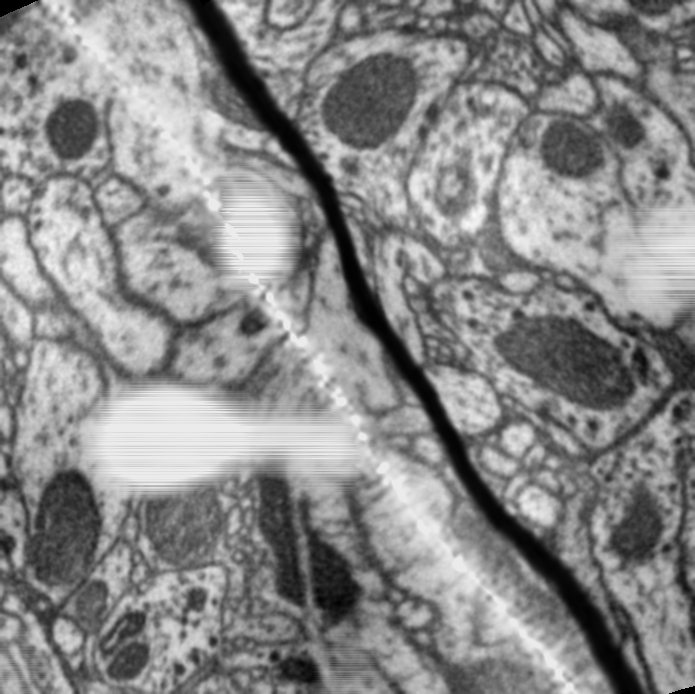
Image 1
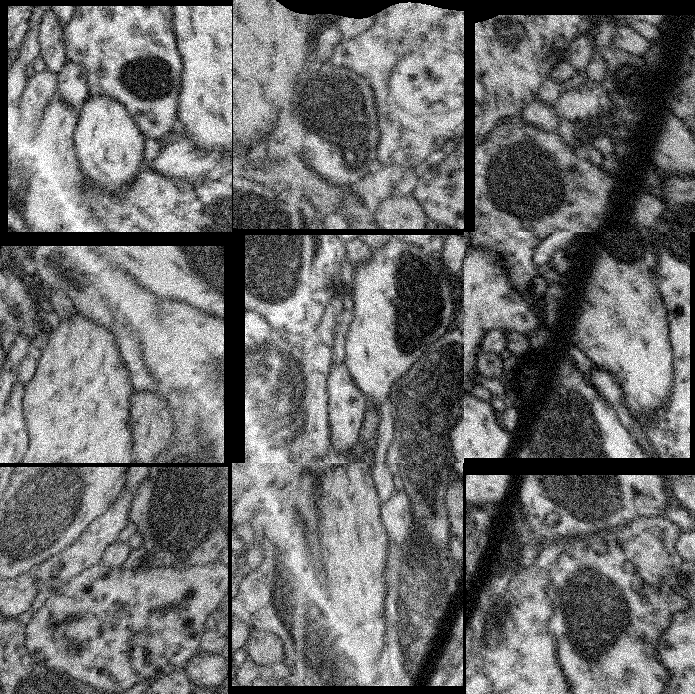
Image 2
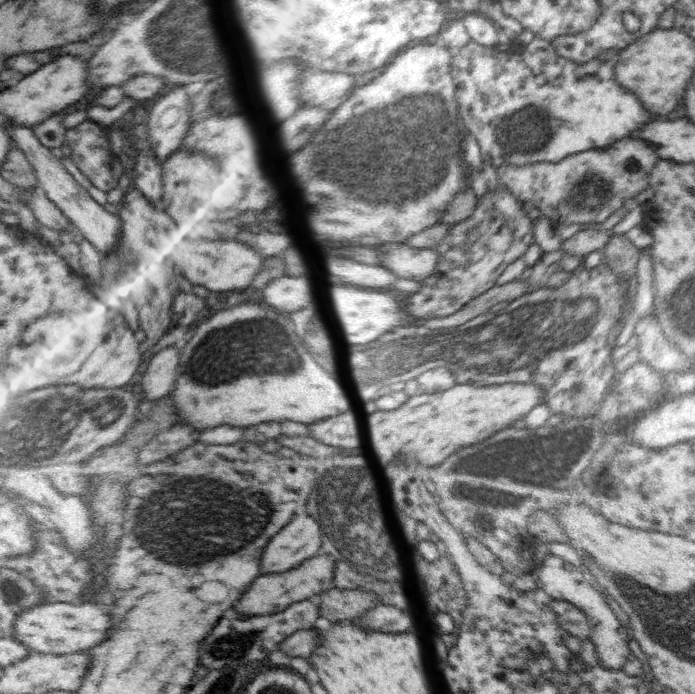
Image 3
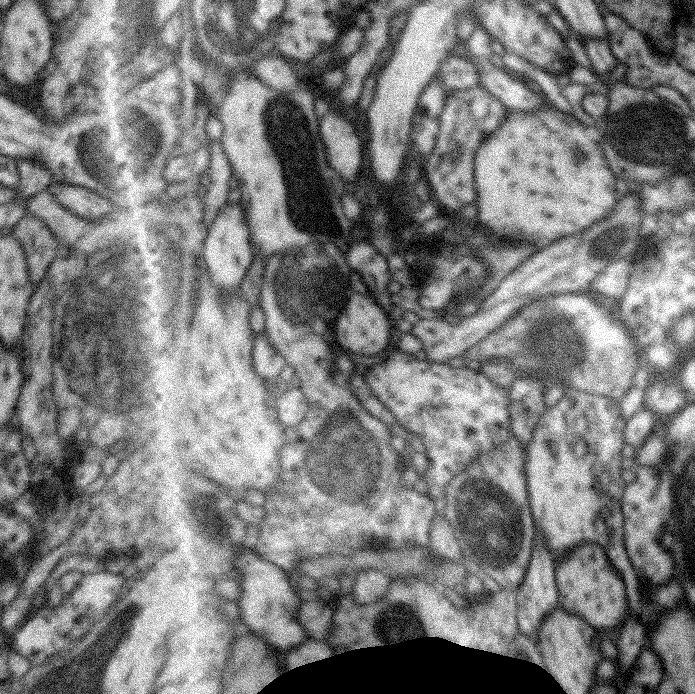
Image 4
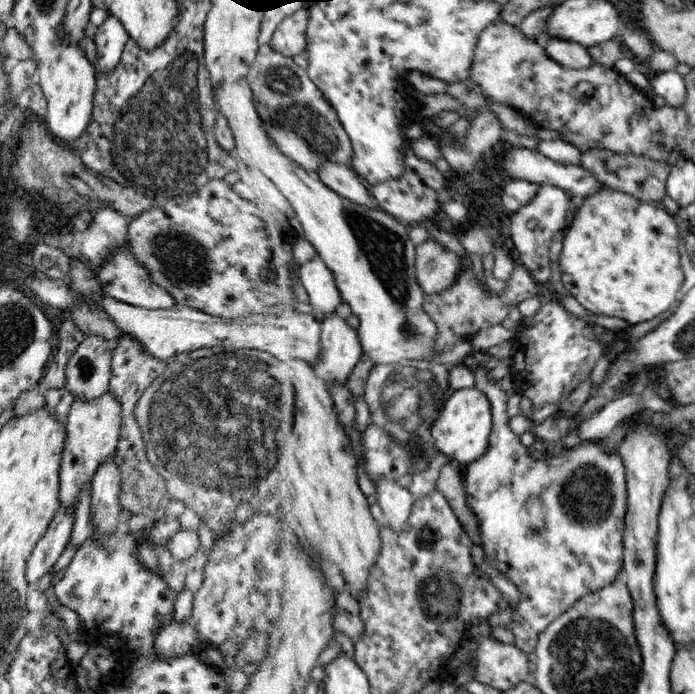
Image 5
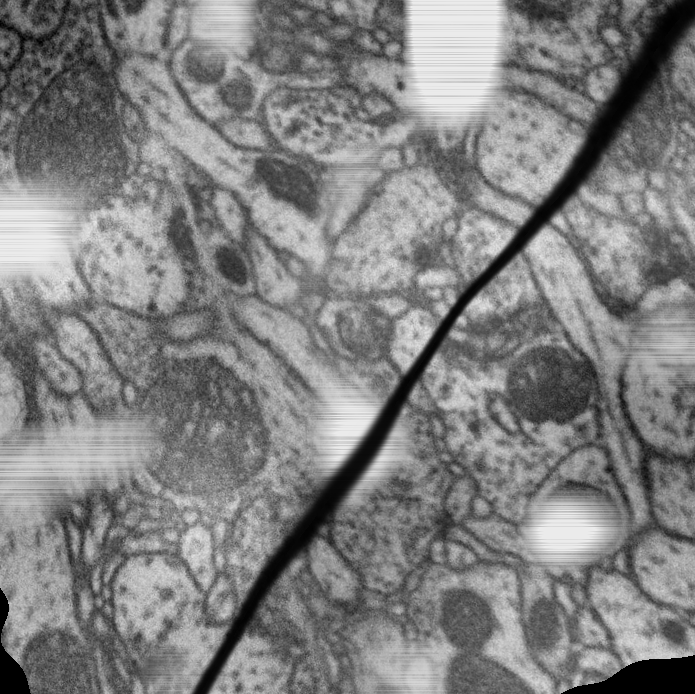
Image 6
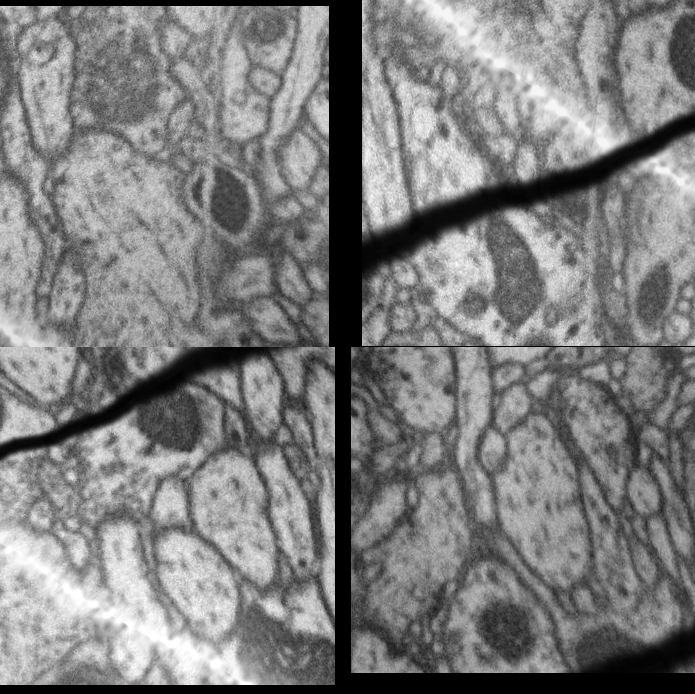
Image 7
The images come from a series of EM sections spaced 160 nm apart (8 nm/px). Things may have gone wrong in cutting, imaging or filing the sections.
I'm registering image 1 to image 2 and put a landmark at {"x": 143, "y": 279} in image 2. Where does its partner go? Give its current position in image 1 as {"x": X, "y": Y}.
{"x": 126, "y": 309}

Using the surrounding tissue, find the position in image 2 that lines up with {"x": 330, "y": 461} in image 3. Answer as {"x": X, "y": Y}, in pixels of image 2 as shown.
{"x": 310, "y": 354}

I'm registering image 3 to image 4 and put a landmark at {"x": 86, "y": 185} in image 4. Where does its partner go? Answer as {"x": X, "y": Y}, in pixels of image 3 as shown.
{"x": 247, "y": 562}

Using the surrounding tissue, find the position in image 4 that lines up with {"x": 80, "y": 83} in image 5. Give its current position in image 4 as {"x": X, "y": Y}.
{"x": 40, "y": 3}

